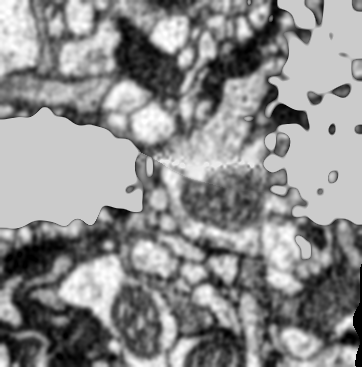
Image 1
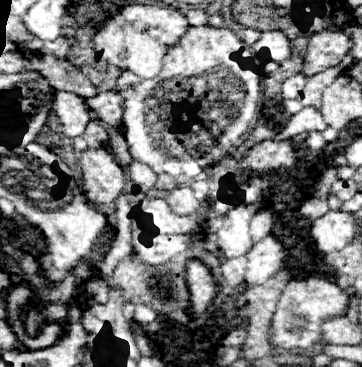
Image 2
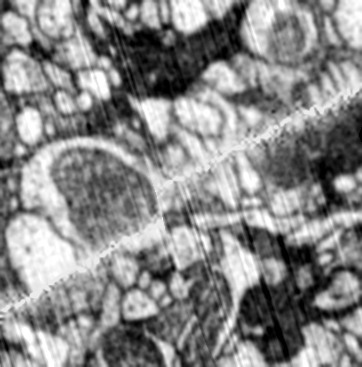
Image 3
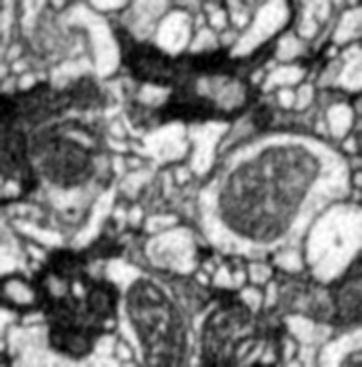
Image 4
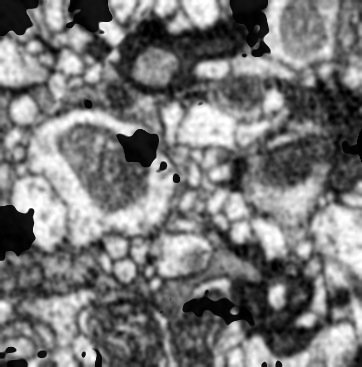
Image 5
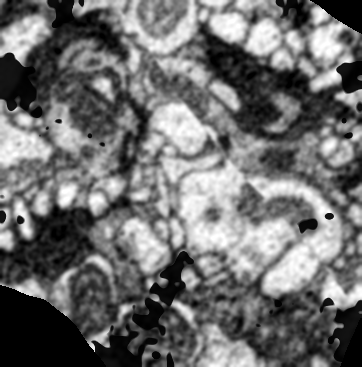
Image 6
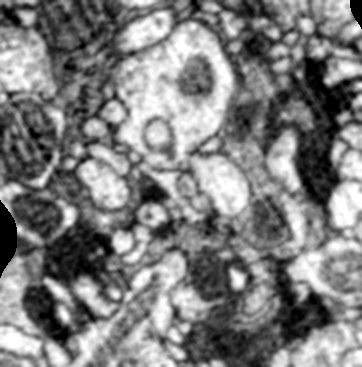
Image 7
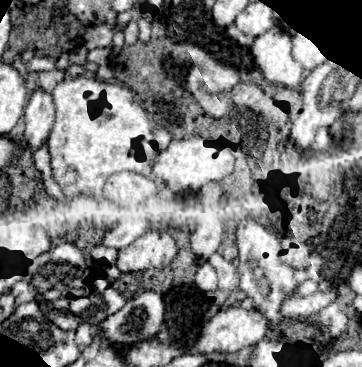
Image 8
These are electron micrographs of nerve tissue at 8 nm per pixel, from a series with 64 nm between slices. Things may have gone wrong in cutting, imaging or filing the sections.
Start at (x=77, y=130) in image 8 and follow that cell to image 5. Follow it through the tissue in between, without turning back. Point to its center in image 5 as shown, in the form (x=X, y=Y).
(x=113, y=177)

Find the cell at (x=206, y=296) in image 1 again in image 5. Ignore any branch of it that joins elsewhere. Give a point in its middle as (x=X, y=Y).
(x=125, y=270)

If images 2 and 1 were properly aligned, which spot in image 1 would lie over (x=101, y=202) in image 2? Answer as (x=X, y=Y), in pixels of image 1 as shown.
(x=131, y=256)

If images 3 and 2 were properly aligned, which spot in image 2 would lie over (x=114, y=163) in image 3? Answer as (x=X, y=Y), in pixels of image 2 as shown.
(x=227, y=125)

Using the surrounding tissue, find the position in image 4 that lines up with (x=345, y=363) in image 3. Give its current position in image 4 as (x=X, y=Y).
(x=9, y=365)

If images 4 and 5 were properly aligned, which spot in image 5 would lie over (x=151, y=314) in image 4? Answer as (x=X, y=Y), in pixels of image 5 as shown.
(x=208, y=319)

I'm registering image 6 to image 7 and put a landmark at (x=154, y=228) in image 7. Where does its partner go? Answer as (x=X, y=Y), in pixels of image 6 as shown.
(x=121, y=181)

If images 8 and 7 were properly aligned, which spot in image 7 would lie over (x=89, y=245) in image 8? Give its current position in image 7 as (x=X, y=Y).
(x=74, y=129)

